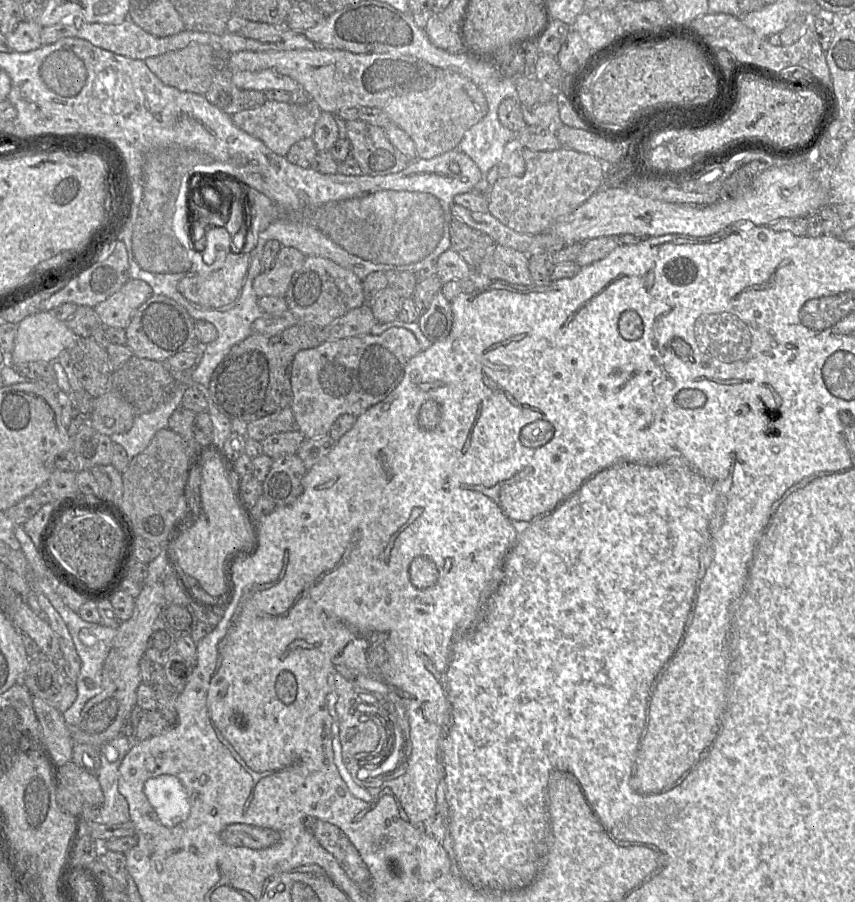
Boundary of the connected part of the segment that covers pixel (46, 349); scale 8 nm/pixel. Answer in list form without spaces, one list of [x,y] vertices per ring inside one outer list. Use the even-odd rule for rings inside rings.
[[[38,311],[18,324],[14,348],[7,362],[52,363],[61,352],[69,351],[78,338],[65,321],[57,320],[49,311]]]

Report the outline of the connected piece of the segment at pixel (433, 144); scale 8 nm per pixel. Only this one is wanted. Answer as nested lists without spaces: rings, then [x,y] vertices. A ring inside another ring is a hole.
[[[437,68],[432,86],[394,97],[380,109],[410,136],[417,158],[432,159],[456,148],[470,127],[486,115],[488,107],[482,90],[471,80],[450,70]]]

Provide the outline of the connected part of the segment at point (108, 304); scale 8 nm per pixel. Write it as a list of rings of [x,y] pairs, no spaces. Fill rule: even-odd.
[[[130,278],[94,310],[104,327],[125,329],[137,308],[152,295],[152,288],[145,281]]]

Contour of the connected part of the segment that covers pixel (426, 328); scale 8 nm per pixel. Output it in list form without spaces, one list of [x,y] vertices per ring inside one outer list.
[[[441,291],[437,292],[428,309],[418,317],[417,322],[421,332],[431,343],[446,339],[453,325],[451,302]]]

